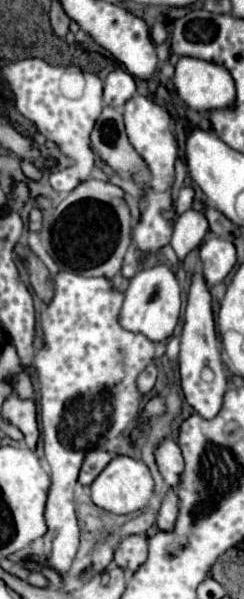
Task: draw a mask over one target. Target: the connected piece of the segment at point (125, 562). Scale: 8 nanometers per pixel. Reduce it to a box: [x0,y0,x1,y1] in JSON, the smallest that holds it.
[114,535,148,571]

